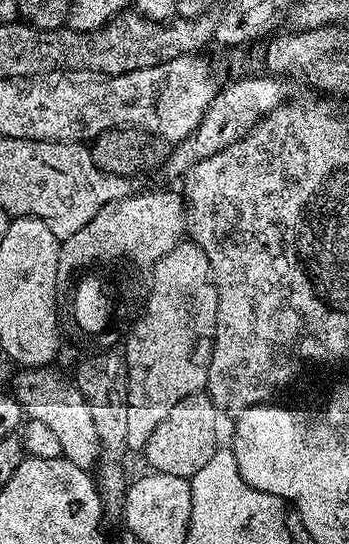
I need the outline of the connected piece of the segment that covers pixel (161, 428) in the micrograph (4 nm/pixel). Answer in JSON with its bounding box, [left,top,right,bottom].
[144,394,222,479]

